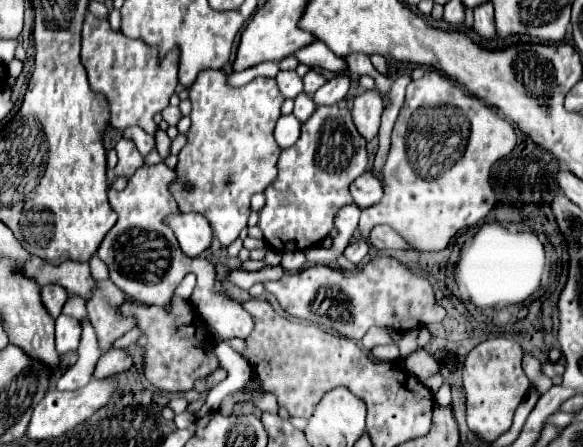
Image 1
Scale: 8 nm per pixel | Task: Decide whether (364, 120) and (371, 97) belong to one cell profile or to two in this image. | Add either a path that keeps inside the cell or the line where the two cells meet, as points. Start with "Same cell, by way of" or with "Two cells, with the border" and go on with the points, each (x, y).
Same cell, by way of (361, 101)

